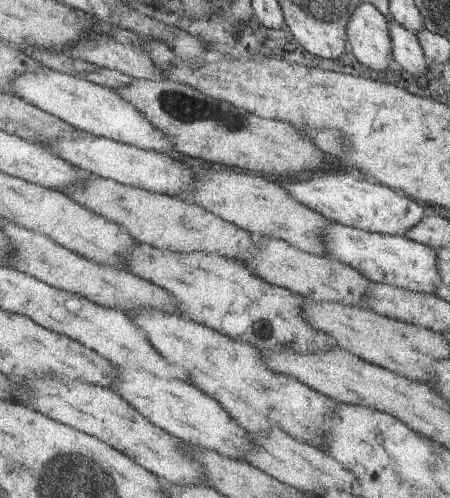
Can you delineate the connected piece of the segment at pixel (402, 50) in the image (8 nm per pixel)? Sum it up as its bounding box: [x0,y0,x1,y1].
[387,17,428,80]

